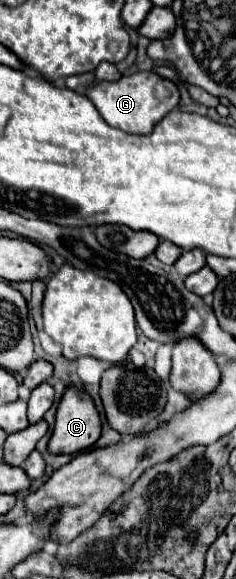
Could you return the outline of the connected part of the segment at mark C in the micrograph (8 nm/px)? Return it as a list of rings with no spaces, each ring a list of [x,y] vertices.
[[[68,387],[58,411],[48,451],[54,455],[72,455],[88,449],[100,437],[100,417],[92,397],[86,391]]]

